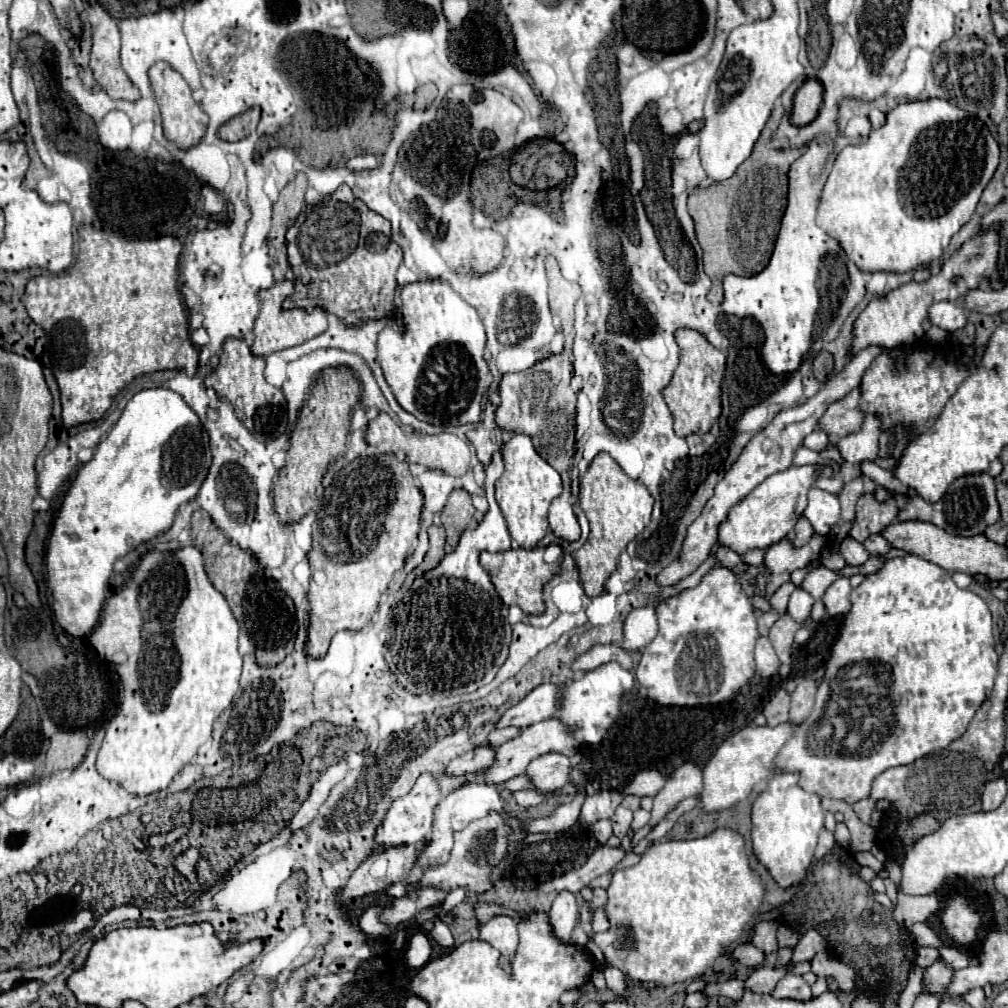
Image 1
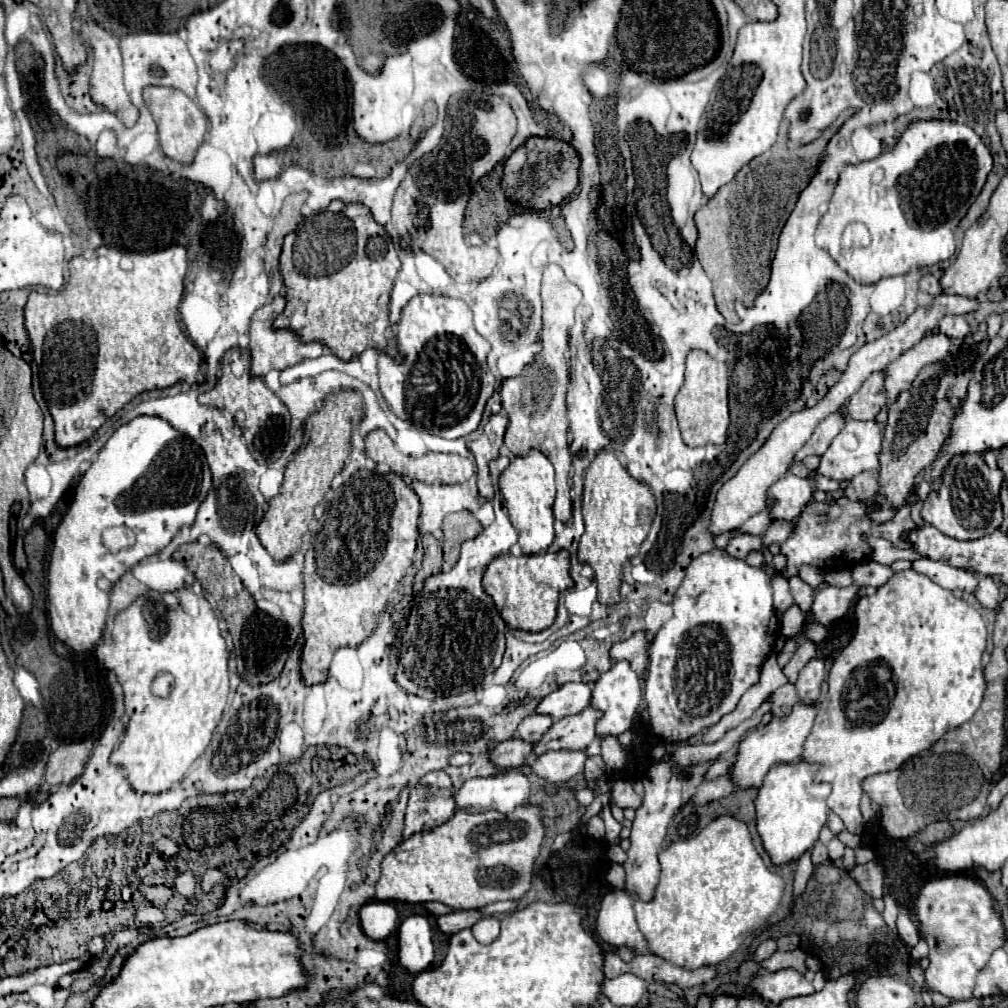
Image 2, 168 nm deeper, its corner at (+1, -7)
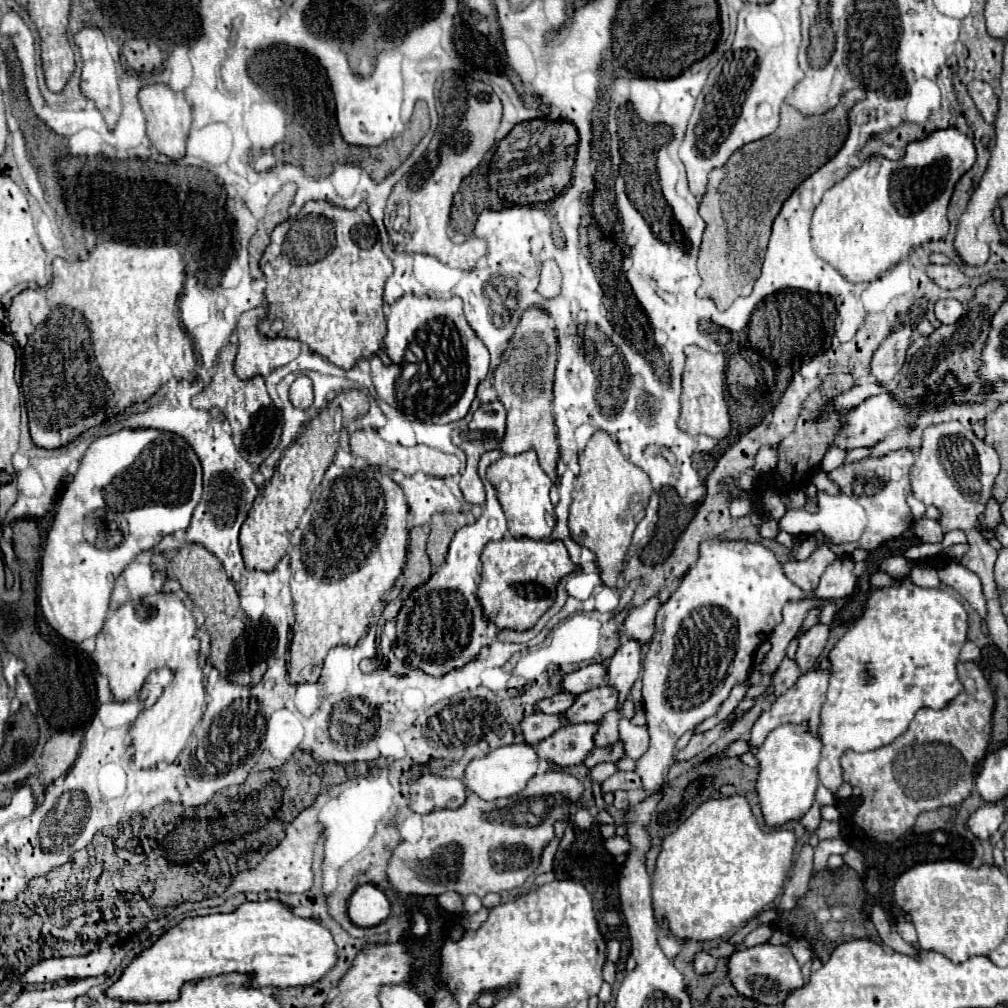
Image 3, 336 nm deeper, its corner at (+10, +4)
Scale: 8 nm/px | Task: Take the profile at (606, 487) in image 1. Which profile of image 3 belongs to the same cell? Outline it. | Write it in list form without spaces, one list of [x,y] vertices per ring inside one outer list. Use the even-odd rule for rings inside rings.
[[[596,431],[592,435],[578,461],[580,485],[574,491],[574,501],[570,507],[570,537],[580,547],[588,547],[596,555],[602,583],[616,587],[616,579],[622,571],[632,533],[645,516],[646,503],[652,495],[652,485],[648,481],[648,475],[620,453],[616,441],[604,431]]]

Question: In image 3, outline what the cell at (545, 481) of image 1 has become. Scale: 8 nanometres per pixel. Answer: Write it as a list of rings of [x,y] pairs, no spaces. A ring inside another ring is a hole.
[[[526,451],[520,455],[502,455],[496,463],[488,467],[486,477],[496,489],[498,501],[502,505],[502,511],[506,513],[508,519],[508,531],[512,537],[530,537],[530,539],[546,539],[550,537],[556,517],[554,517],[554,507],[550,503],[550,487],[552,481],[550,477],[542,471],[536,451]]]

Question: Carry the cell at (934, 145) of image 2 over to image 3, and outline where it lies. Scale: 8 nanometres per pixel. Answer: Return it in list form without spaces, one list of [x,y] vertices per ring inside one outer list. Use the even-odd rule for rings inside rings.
[[[956,127],[936,129],[918,141],[910,141],[906,145],[906,153],[896,161],[882,155],[868,157],[860,167],[850,169],[842,181],[830,187],[814,209],[810,235],[816,255],[828,261],[848,281],[872,281],[872,277],[876,277],[880,271],[894,267],[910,247],[944,239],[948,233],[948,201],[956,183],[966,171],[972,169],[974,161],[974,143]]]

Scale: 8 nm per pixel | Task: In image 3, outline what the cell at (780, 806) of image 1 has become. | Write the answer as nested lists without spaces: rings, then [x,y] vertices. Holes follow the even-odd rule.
[[[782,725],[774,729],[760,749],[756,749],[758,761],[758,779],[756,793],[760,809],[768,827],[780,827],[788,821],[802,819],[808,809],[814,805],[818,789],[818,763],[820,763],[822,745],[820,739],[810,735],[804,725]]]

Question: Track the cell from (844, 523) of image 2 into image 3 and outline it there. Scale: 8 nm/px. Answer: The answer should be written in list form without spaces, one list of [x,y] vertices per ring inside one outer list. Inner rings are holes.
[[[908,449],[894,451],[882,459],[860,459],[850,465],[842,465],[830,473],[830,481],[834,481],[844,495],[856,495],[858,503],[868,503],[868,527],[864,529],[864,535],[854,543],[830,543],[828,537],[824,537],[824,543],[834,551],[836,557],[848,557],[856,547],[864,547],[868,551],[874,551],[878,545],[882,545],[888,539],[900,537],[912,523],[912,511],[906,503],[910,487],[910,467],[914,465],[914,453]],[[858,489],[858,491],[856,491]]]

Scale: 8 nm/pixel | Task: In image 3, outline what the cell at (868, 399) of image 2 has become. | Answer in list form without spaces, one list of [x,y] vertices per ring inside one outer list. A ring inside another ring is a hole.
[[[902,325],[896,331],[892,331],[876,349],[870,363],[870,375],[880,385],[890,385],[900,367],[904,365],[906,349],[912,343],[912,331],[914,329],[908,329],[908,325]]]

